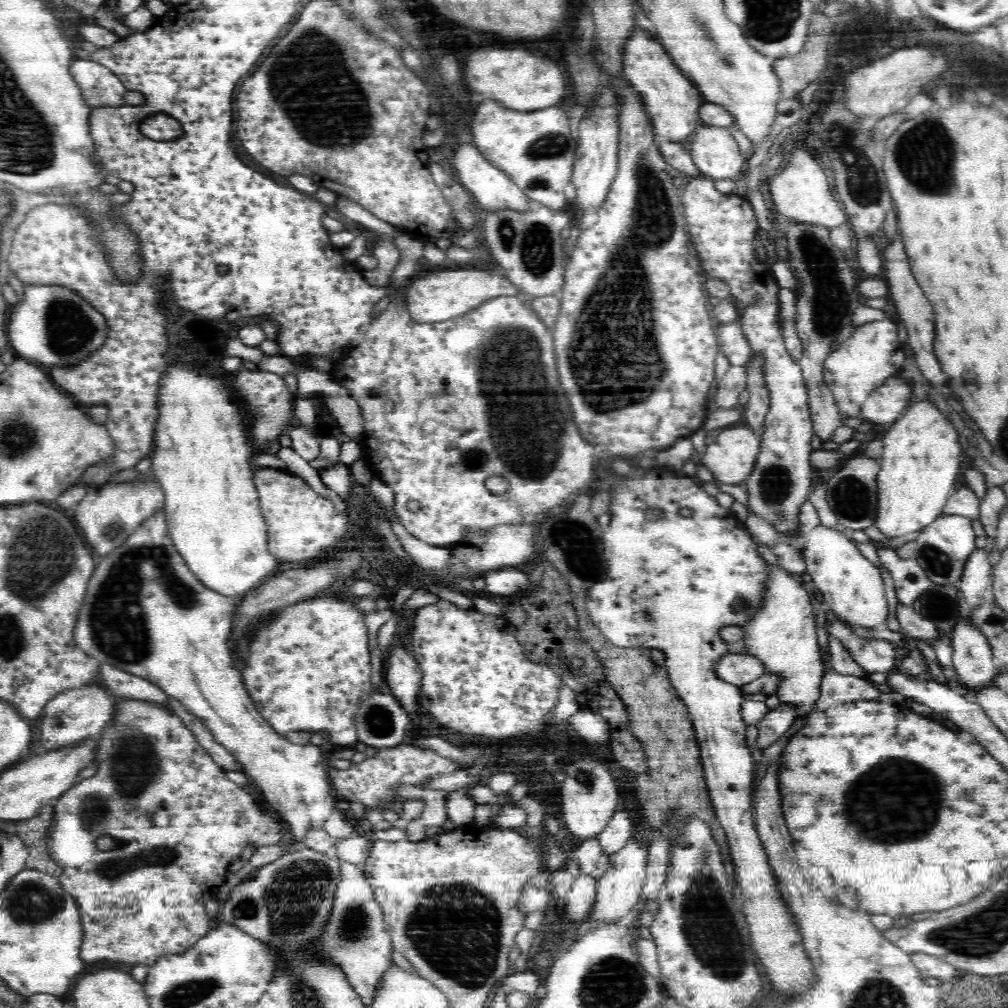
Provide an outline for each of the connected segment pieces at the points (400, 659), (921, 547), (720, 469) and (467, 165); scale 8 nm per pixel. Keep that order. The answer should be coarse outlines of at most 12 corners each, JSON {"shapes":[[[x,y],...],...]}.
{"shapes":[[[404,648],[388,658],[386,682],[406,713],[416,714],[422,670]],[[940,515],[915,538],[935,585],[957,585],[976,550],[972,520]],[[750,427],[713,435],[697,467],[725,484],[743,485],[761,439]],[[459,144],[455,179],[482,209],[526,212],[529,198],[475,146]]]}

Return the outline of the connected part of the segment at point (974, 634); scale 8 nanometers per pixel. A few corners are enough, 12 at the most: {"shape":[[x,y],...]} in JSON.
{"shape":[[967,612],[951,642],[962,687],[995,682],[999,664]]}

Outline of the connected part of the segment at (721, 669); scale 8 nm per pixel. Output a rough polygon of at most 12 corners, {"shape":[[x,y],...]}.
{"shape":[[727,653],[713,662],[718,681],[740,687],[763,675],[756,657]]}

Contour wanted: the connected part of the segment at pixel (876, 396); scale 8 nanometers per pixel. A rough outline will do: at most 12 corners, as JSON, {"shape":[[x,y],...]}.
{"shape":[[890,377],[870,392],[860,418],[892,424],[911,401],[912,385]]}

